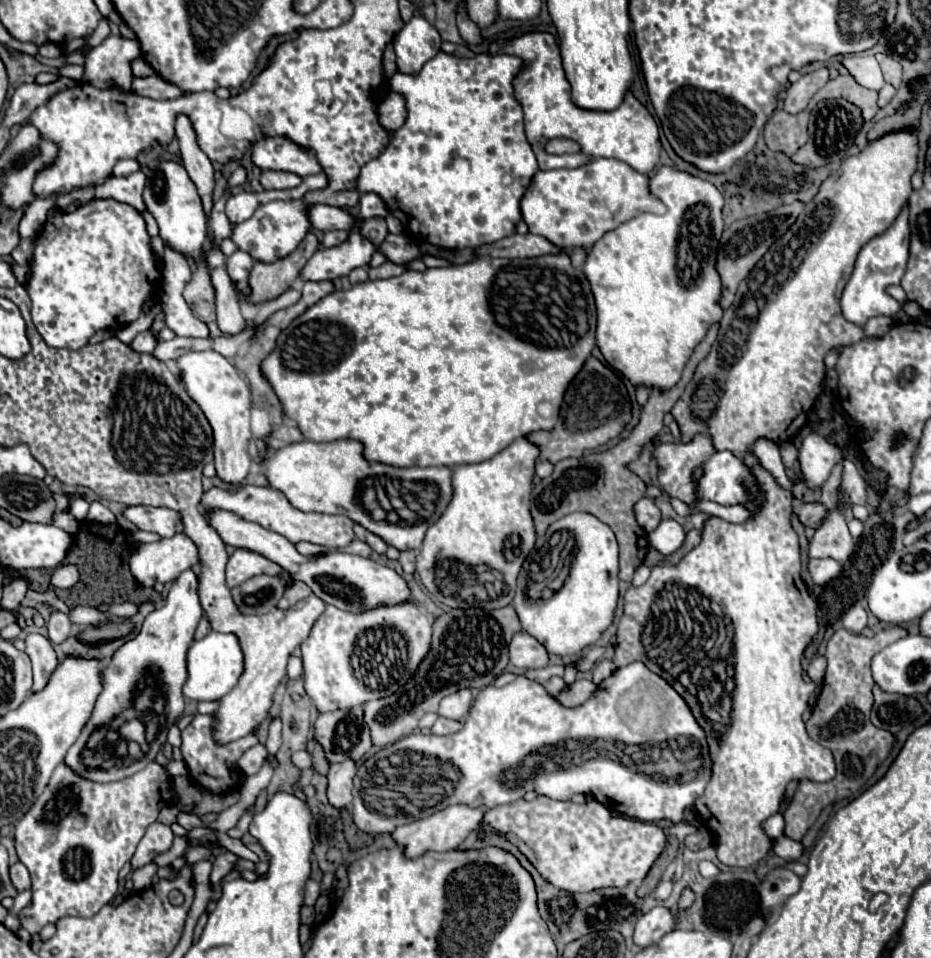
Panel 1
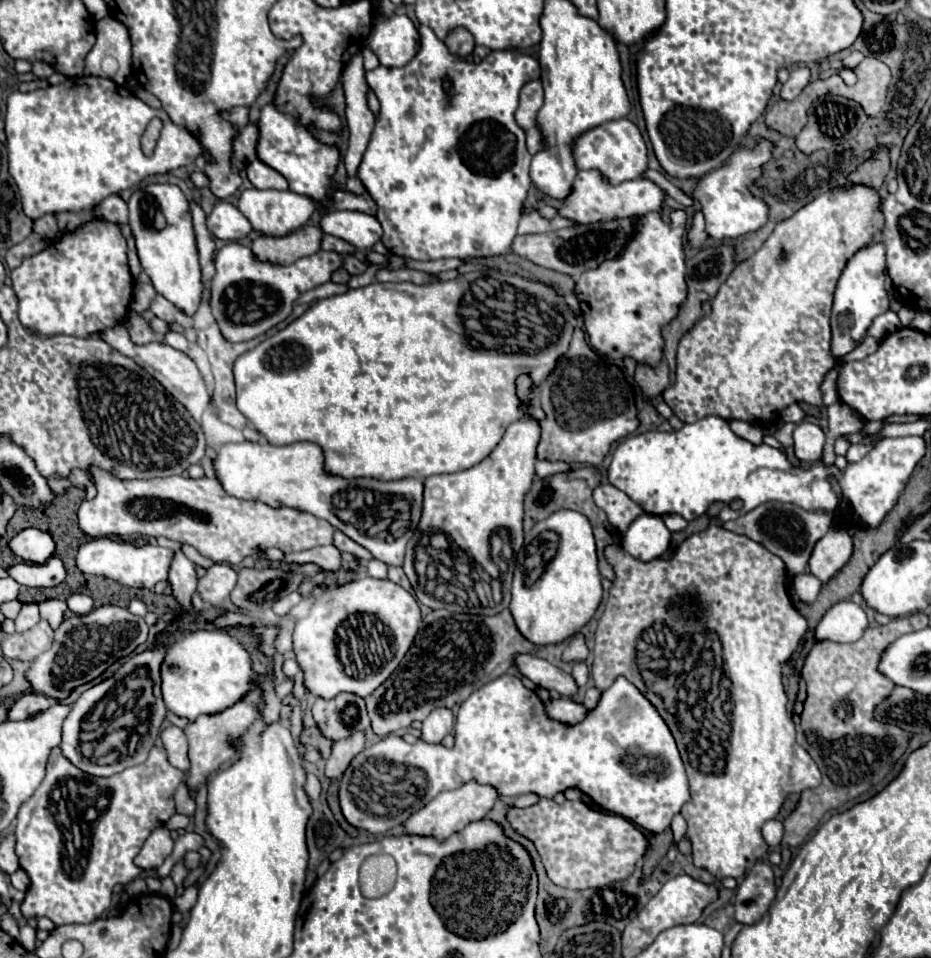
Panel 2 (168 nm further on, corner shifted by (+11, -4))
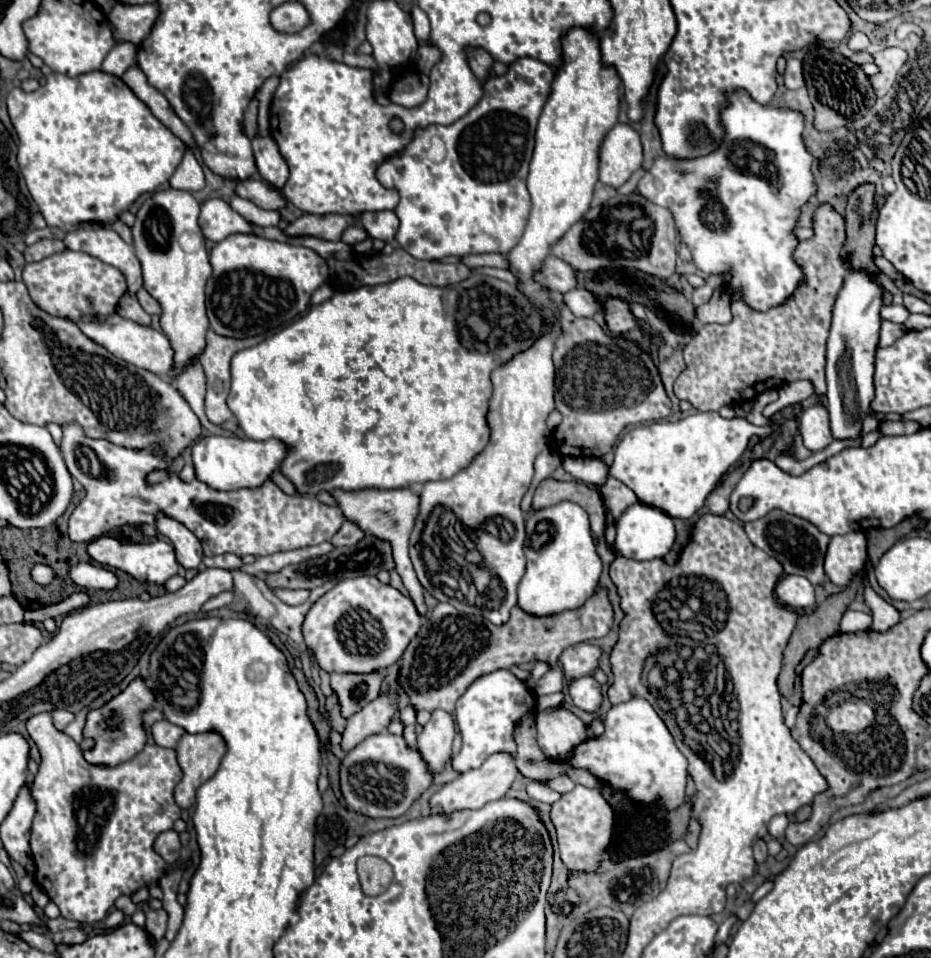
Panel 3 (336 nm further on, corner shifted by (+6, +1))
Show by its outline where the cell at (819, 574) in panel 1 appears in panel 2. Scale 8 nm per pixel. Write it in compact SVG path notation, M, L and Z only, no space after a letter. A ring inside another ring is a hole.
M798 574L794 580L792 580L792 588L794 588L794 594L802 600L802 602L814 602L818 592L820 592L820 580L814 576L814 574Z

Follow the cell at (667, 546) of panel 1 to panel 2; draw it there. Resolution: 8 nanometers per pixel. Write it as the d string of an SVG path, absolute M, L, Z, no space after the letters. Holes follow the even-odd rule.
M640 514L622 536L624 550L636 560L650 562L660 558L670 546L670 530L662 518L652 514Z

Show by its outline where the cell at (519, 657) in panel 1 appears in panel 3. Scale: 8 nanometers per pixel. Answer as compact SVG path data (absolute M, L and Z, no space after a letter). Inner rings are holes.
M577 677L569 681L567 695L579 709L589 711L589 713L597 713L603 699L601 685L593 677Z

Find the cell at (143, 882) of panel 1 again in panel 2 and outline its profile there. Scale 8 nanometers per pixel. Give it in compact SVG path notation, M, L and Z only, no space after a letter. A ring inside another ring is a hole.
M194 832L180 834L180 836L176 838L176 842L174 842L174 852L166 858L166 862L164 862L160 868L156 868L156 872L158 872L160 876L168 876L170 870L172 870L172 866L178 864L178 862L184 858L186 852L190 852L190 850L200 850L200 848L202 848L202 838L200 838L198 834L194 834Z

